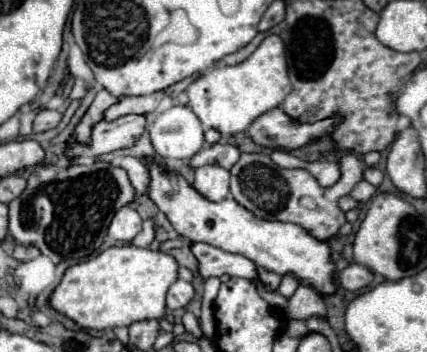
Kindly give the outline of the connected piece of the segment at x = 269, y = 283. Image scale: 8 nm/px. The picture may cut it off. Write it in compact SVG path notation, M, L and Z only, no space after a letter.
M256 268L256 270L258 270L258 278L260 278L264 290L268 290L268 292L278 292L278 286L280 286L280 282L282 282L282 276L280 276L280 274L274 274L274 272L268 272L268 270L264 270L264 268Z

